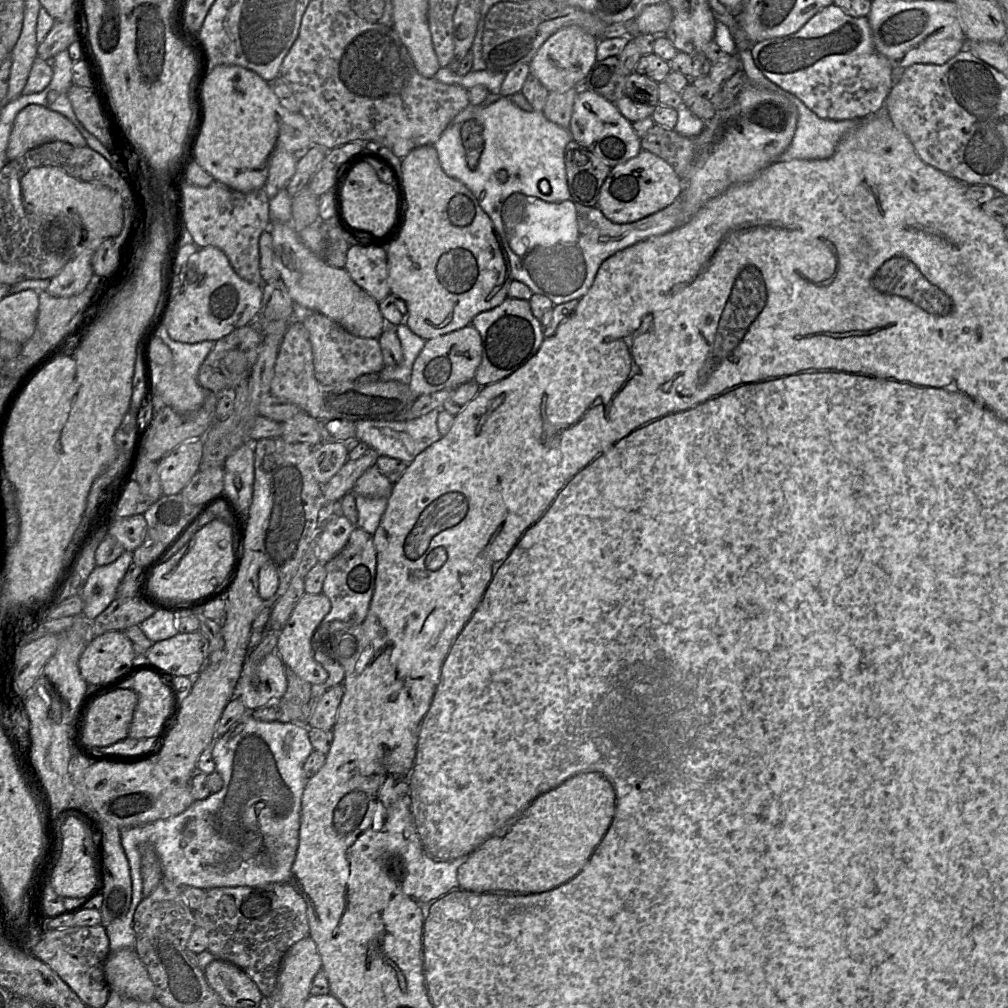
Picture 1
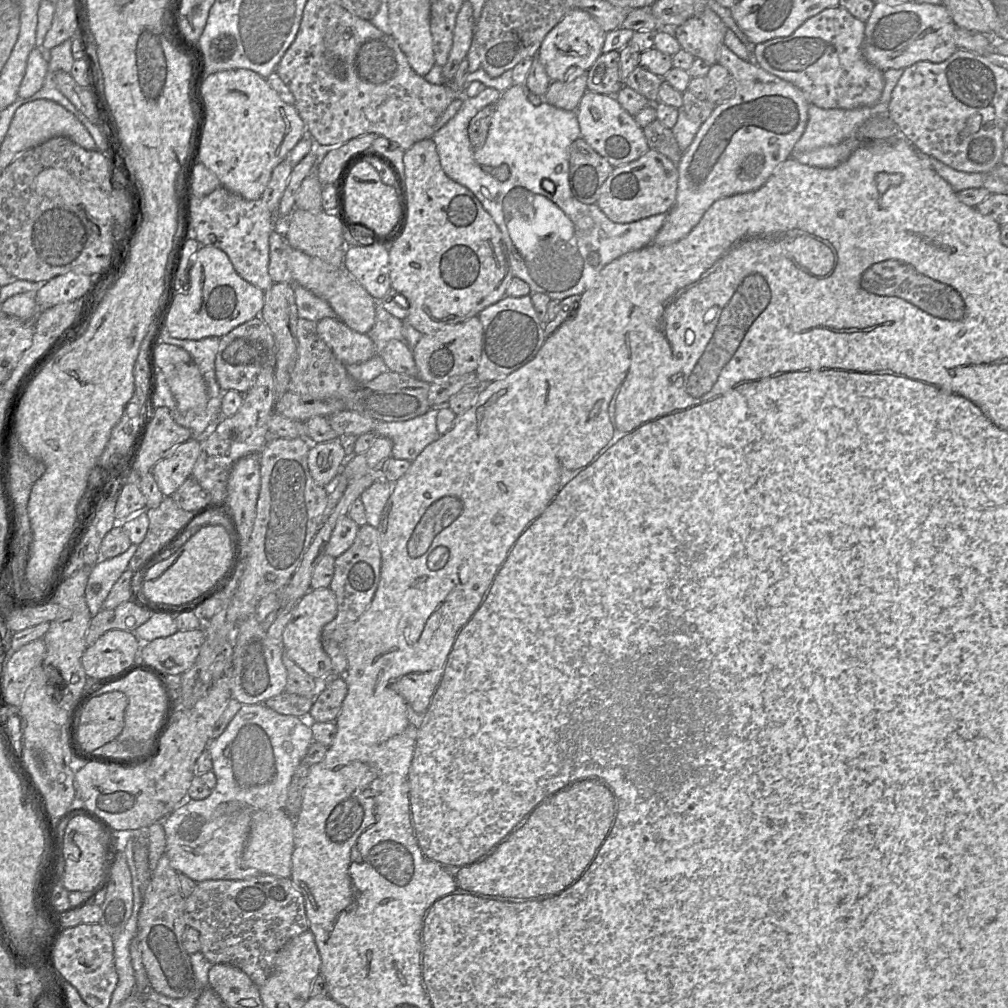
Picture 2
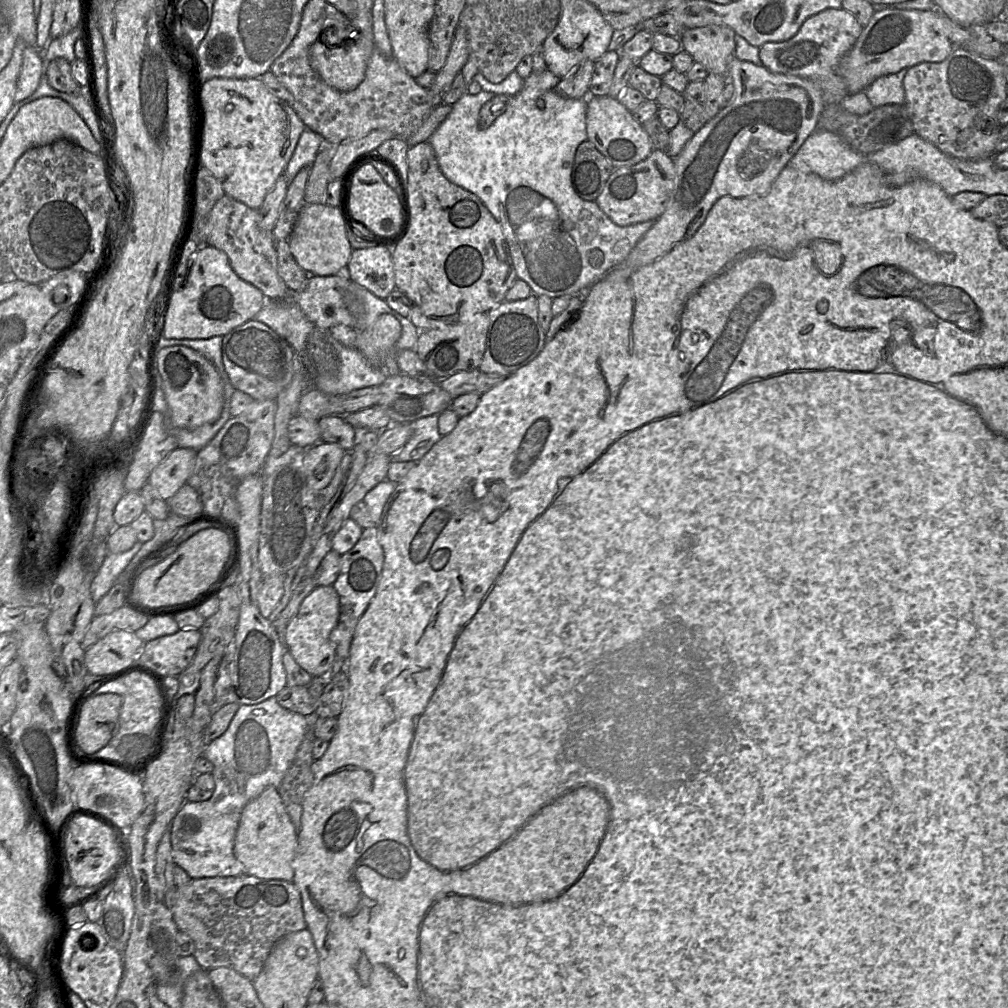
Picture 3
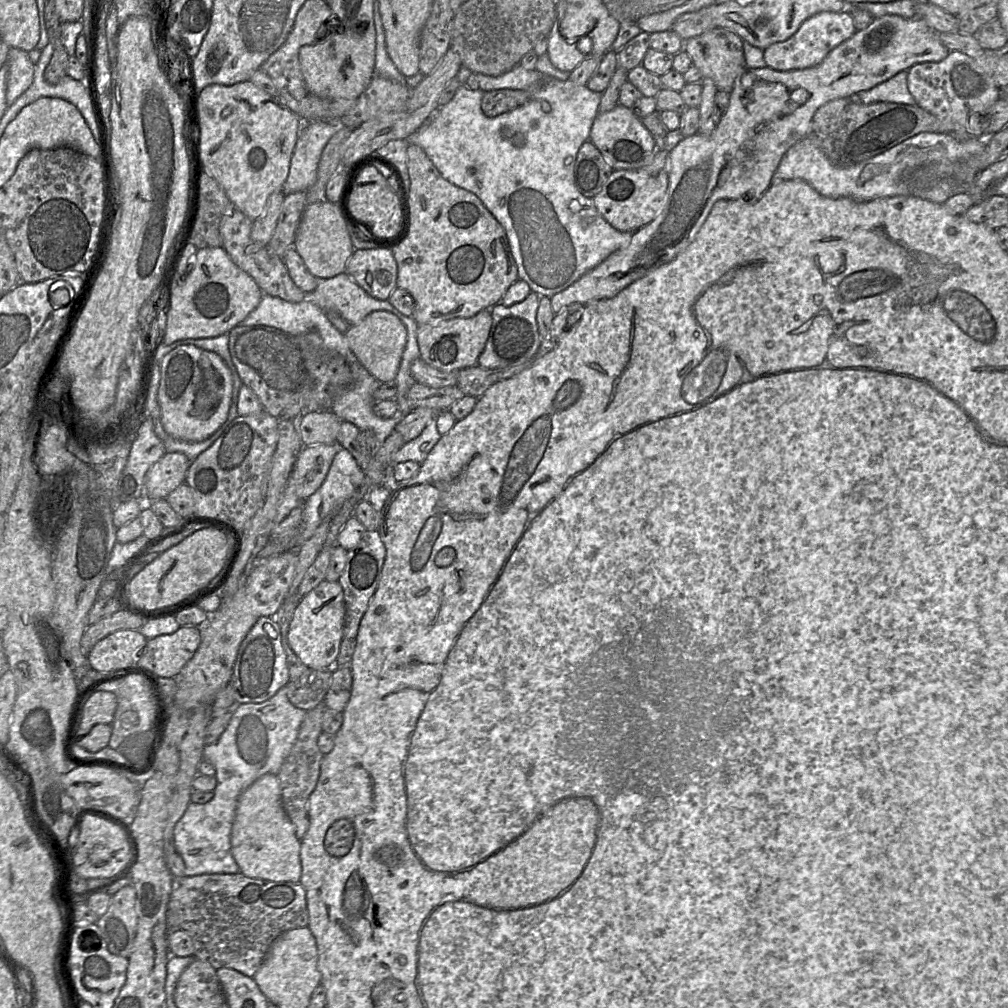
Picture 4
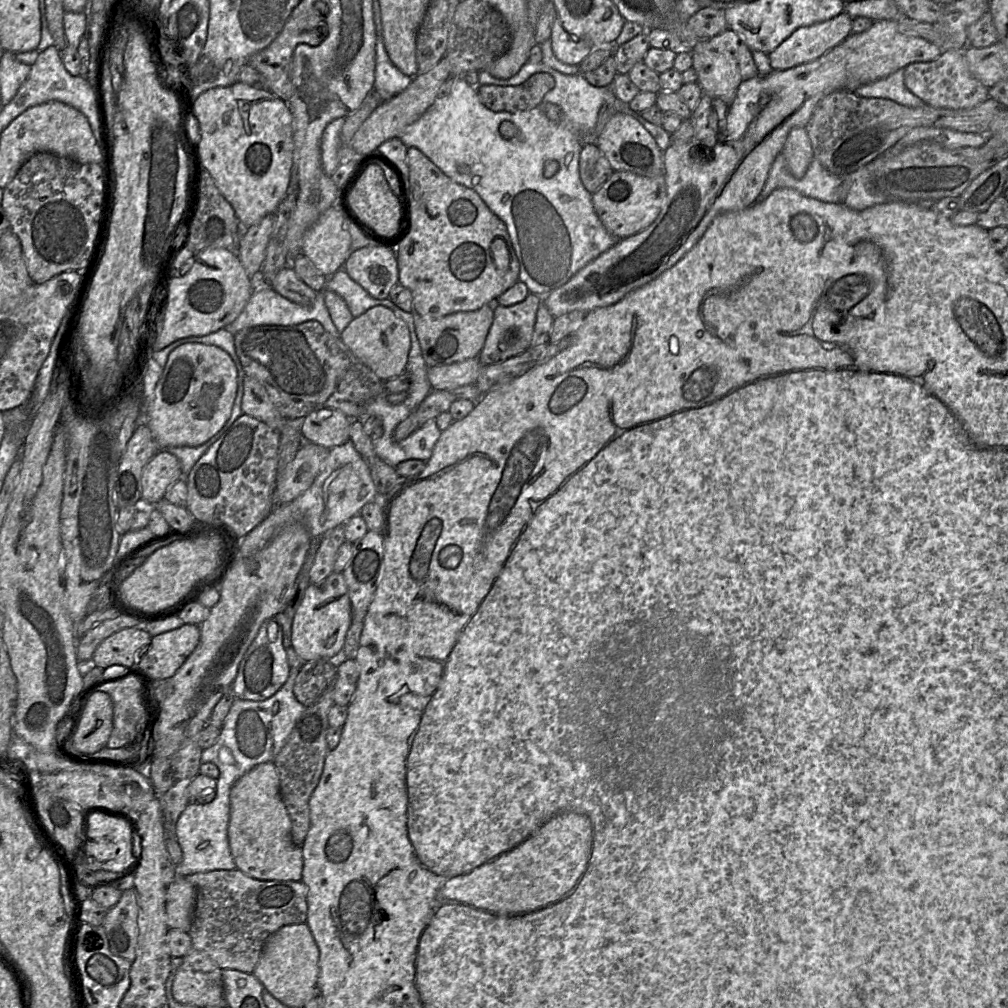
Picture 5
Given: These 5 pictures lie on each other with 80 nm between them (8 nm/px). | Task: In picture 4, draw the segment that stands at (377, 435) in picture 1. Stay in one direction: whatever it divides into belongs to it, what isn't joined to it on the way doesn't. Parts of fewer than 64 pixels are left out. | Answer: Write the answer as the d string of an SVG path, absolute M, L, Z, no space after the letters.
M433 417L417 437L405 443L391 456L392 465L407 461L415 461L421 464L441 436L437 429L436 418Z

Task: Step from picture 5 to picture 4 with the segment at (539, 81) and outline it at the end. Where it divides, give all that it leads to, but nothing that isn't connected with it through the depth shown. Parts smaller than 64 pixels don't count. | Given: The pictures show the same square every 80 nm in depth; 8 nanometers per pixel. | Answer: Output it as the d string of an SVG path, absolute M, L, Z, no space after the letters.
M498 89L483 91L481 108L485 116L496 117L509 112L533 98L533 91Z

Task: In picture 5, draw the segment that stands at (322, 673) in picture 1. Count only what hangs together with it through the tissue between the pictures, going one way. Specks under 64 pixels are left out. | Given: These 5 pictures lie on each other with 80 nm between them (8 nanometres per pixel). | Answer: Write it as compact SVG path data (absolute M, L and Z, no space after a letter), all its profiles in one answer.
M332 572L321 583L310 584L306 588L292 621L292 646L304 662L338 659L342 656L351 622L352 610L345 578L342 573Z

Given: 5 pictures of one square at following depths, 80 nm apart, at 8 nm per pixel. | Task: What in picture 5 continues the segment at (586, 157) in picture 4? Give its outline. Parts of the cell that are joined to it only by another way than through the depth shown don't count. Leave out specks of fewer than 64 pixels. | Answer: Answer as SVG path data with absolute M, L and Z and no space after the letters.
M594 141L586 143L580 152L579 175L585 189L595 193L613 173L608 159Z

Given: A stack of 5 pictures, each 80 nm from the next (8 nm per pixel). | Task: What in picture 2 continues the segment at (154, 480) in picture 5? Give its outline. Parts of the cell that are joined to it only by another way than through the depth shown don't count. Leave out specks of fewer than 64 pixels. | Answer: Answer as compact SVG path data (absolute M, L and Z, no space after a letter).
M190 439L174 448L152 468L151 472L164 497L172 496L192 475L200 449L200 440Z

